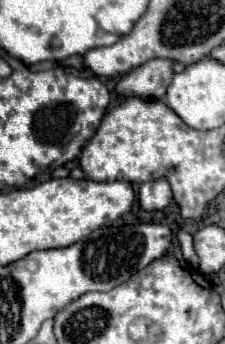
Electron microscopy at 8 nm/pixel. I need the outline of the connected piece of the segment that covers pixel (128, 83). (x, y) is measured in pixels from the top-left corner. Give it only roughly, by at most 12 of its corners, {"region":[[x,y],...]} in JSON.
{"region":[[171,59],[129,71],[119,95],[163,99],[173,79]]}

